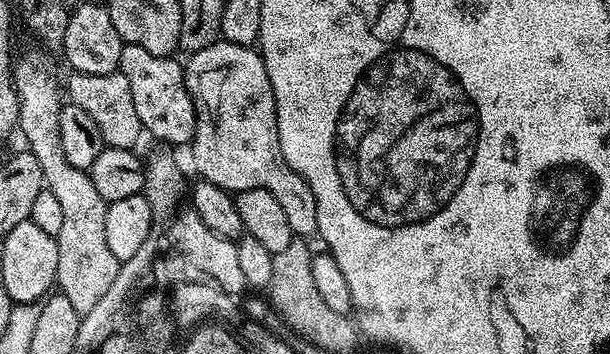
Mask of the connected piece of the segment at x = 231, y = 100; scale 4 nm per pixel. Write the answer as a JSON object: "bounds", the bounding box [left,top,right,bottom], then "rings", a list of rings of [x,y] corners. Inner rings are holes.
{"bounds":[184,38,317,237],"rings":[[[219,38],[213,44],[204,46],[204,50],[189,53],[187,60],[190,61],[184,64],[186,85],[198,119],[192,141],[197,175],[232,194],[257,188],[268,190],[268,194],[280,202],[295,237],[317,237],[316,198],[312,194],[312,186],[308,186],[308,182],[304,182],[304,178],[300,178],[300,174],[296,174],[296,170],[292,170],[292,166],[288,166],[282,157],[276,126],[276,98],[272,94],[272,82],[268,78],[261,51]]]}

